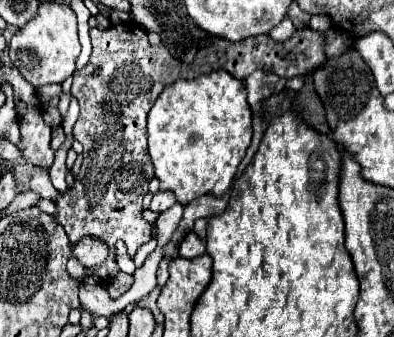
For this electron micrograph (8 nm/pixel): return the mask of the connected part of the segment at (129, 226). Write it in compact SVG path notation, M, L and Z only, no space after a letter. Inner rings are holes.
M136 23L112 25L106 31L90 29L90 37L90 61L82 71L74 75L72 83L72 95L80 101L80 117L74 125L74 137L84 147L84 161L72 187L68 187L64 193L58 193L58 199L54 199L56 213L52 217L66 229L70 241L78 241L84 235L94 235L106 241L108 247L116 247L116 241L124 241L128 255L134 257L138 247L152 239L154 231L154 227L142 217L142 199L148 193L150 179L154 177L152 161L146 149L146 115L166 85L180 77L194 77L194 71L190 73L190 65L178 65L178 61L170 57L170 51L164 45L150 45L148 35ZM96 67L100 67L100 75L94 75Z

